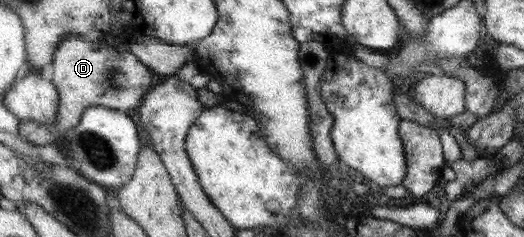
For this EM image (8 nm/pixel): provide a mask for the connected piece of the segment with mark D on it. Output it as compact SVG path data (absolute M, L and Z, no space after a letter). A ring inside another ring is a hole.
M71 36L63 40L55 50L54 77L52 83L58 93L58 120L55 126L47 128L35 122L20 124L19 130L23 138L34 142L36 146L54 144L58 138L79 125L84 112L90 107L105 106L112 110L128 110L140 104L144 94L152 86L152 74L144 66L144 62L136 58L131 50L116 49L104 45L101 41L88 42L79 36Z

